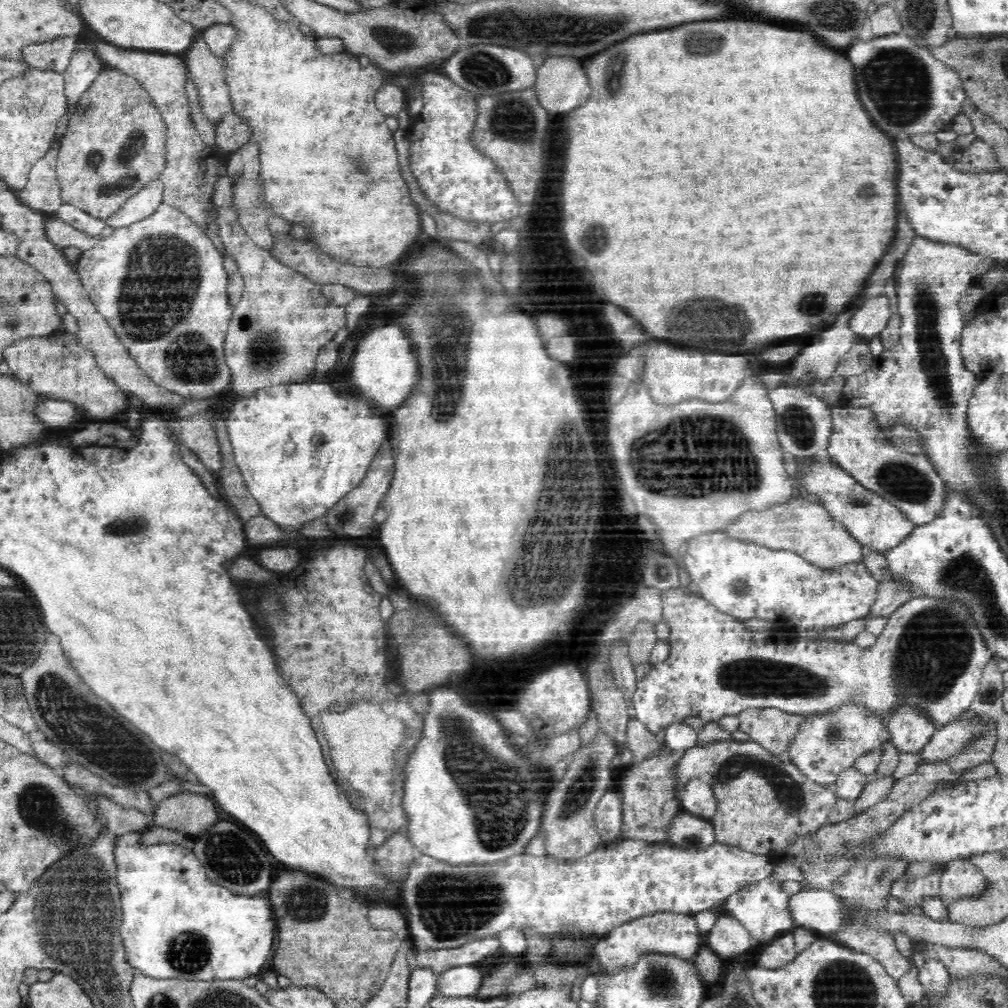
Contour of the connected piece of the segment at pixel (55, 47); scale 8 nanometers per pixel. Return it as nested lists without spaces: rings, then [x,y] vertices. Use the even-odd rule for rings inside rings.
[[[64,38],[54,40],[52,44],[32,46],[25,52],[25,62],[28,67],[63,74],[69,66],[70,53],[77,46],[77,38]]]

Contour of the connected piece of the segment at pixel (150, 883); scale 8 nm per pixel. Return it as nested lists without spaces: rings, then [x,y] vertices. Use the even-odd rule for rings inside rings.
[[[140,829],[134,832],[126,832],[113,838],[114,850],[114,885],[120,895],[120,938],[124,945],[124,955],[128,965],[136,970],[136,973],[152,978],[153,980],[180,980],[182,982],[220,982],[220,980],[244,980],[252,975],[257,975],[262,970],[263,964],[266,964],[272,944],[274,944],[274,920],[272,912],[268,908],[268,902],[262,898],[252,898],[252,896],[237,895],[235,892],[210,882],[205,873],[205,868],[200,861],[196,859],[194,853],[188,849],[172,844],[155,844],[144,846],[141,843],[142,837],[146,834],[146,829]]]

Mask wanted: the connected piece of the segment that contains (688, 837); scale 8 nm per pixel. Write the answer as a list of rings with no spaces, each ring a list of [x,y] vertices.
[[[680,810],[670,818],[663,844],[682,850],[705,851],[716,843],[714,827],[709,820]]]

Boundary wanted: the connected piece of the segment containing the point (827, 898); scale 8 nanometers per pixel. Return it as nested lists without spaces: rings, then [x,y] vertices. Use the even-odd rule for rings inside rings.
[[[799,891],[788,898],[788,913],[792,917],[794,926],[805,927],[816,932],[819,937],[828,935],[828,932],[836,930],[840,924],[844,924],[846,917],[842,915],[840,903],[832,893],[826,891]]]

